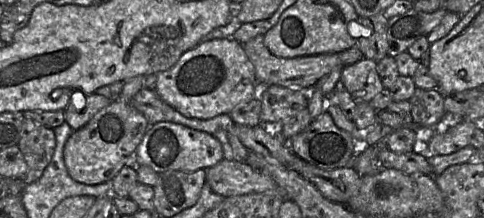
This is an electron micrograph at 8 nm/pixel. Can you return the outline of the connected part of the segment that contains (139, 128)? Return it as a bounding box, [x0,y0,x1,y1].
[64,75,151,185]

